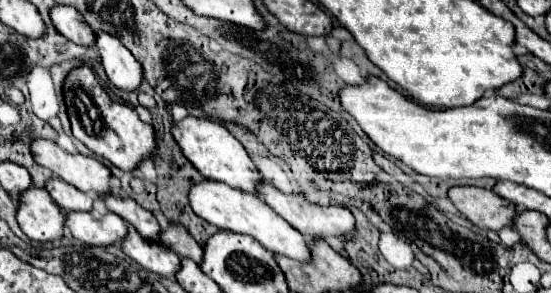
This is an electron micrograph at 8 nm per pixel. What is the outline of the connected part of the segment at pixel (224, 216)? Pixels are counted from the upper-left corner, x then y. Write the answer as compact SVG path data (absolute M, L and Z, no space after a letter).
M203 181L191 187L189 201L193 211L207 223L231 233L249 235L257 239L273 255L287 255L289 259L295 259L299 263L311 263L311 251L305 237L299 231L295 231L287 221L283 221L283 217L275 215L275 211L271 211L271 207L267 207L267 203L263 203L263 199L259 199L257 195L237 191L225 183Z

